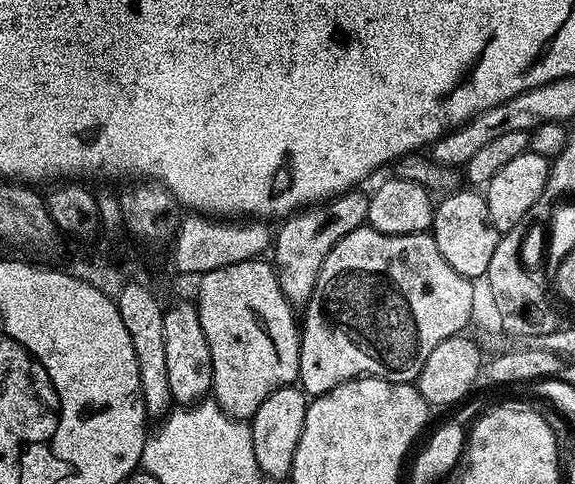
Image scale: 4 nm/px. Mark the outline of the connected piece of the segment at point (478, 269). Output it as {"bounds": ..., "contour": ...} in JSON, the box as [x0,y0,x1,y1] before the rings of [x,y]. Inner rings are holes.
{"bounds":[430,189,501,281],"contour":[[[457,189],[445,194],[435,204],[430,234],[432,240],[438,245],[438,253],[446,257],[446,265],[450,265],[454,273],[473,281],[479,281],[488,274],[490,260],[494,254],[494,245],[498,245],[501,232],[496,231],[490,221],[490,213],[483,194],[476,189],[467,190]]]}

